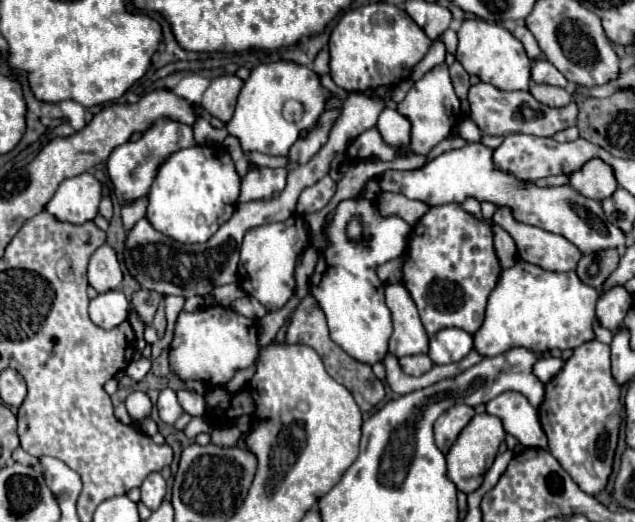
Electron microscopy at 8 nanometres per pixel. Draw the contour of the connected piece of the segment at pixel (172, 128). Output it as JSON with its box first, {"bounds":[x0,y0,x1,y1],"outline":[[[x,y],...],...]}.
{"bounds":[108,120,194,204],"outline":[[[160,120],[156,122],[148,132],[144,132],[144,136],[138,142],[126,142],[122,146],[116,146],[108,158],[108,176],[116,188],[116,196],[120,200],[120,204],[128,204],[144,194],[148,194],[156,172],[160,168],[160,164],[174,152],[182,150],[182,148],[190,148],[194,146],[194,134],[192,134],[192,126],[180,124],[180,122],[172,122],[172,120]]]}

